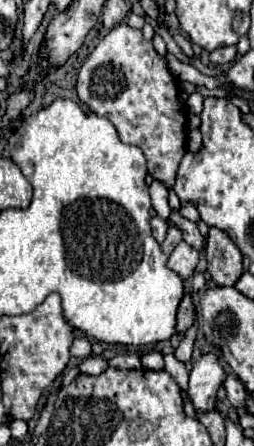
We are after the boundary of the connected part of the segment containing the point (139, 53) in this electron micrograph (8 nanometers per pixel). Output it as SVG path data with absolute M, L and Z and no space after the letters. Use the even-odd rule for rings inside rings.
M127 22L111 28L83 62L75 88L79 100L89 106L91 112L113 122L121 142L143 150L151 176L171 188L185 154L187 114L177 102L179 82L171 76L165 60L155 52L153 44L143 38L141 30L131 28Z

